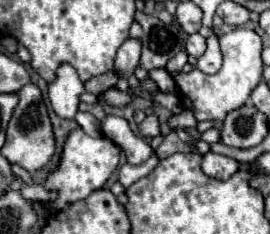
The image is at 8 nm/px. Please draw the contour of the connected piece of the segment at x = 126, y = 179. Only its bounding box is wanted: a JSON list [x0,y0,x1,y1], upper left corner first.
[118,155,158,189]

